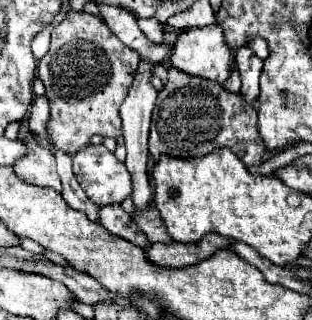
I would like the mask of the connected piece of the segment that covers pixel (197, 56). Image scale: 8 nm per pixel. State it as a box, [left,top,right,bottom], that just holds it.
[171,25,235,83]

